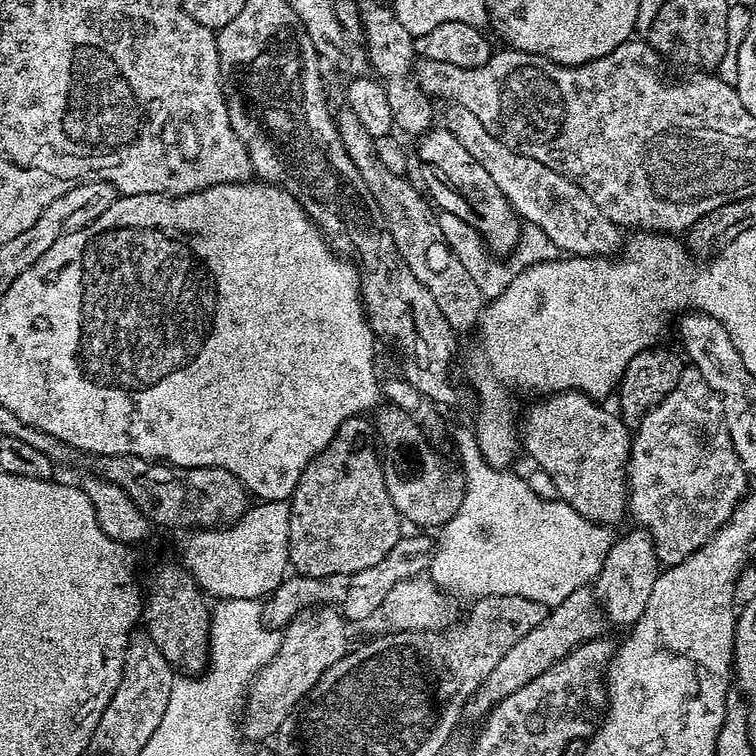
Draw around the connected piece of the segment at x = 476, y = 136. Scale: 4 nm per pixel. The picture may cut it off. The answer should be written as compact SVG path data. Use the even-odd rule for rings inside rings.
M449 103L445 108L443 127L466 146L470 158L494 178L498 190L510 202L525 225L536 225L561 253L569 256L608 256L622 248L622 232L574 182L550 166L542 166L535 158L526 158L500 142L482 125L470 110L461 104ZM621 235L621 236L620 236Z

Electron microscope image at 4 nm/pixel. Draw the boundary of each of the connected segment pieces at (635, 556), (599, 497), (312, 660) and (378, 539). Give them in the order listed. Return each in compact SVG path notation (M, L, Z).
M636 526L629 536L617 535L612 541L610 550L604 559L604 565L594 581L594 595L605 617L616 624L631 626L642 618L642 610L646 610L646 602L650 598L650 590L654 590L654 582L662 565L656 556L656 547L652 536L643 528Z
M553 392L536 401L524 412L524 421L519 421L518 436L522 448L532 455L537 469L546 474L556 487L556 496L569 504L578 514L598 524L612 526L615 520L625 519L628 507L626 465L628 452L632 448L632 435L627 423L615 411L603 408L585 392Z
M332 606L310 608L288 623L279 637L271 662L257 674L250 685L246 711L242 716L242 728L247 735L249 732L256 740L264 740L267 736L268 739L275 737L282 722L320 681L322 674L350 651L344 624L346 625L345 617Z
M364 414L346 418L346 422L342 422L342 426L338 426L332 441L309 462L306 470L302 470L302 478L298 478L298 486L290 493L288 522L289 565L294 569L295 575L309 576L310 578L326 578L330 574L346 574L349 576L352 572L366 570L370 566L378 566L378 562L382 562L382 558L386 558L386 554L400 541L402 535L400 524L402 525L402 517L399 510L395 508L394 502L391 501L390 494L386 490L386 482L383 480L381 453L378 451L378 439L374 431L373 421Z

